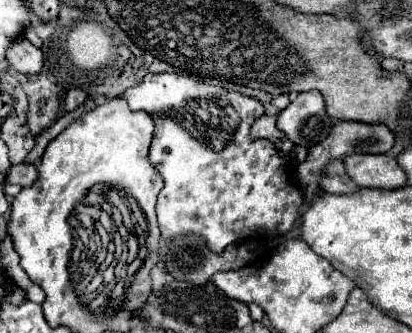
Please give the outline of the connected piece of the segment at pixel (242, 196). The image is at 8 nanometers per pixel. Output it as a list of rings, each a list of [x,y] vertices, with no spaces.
[[[146,74],[138,86],[124,92],[124,98],[130,110],[144,110],[150,116],[156,114],[156,154],[160,154],[160,160],[152,162],[152,166],[164,180],[164,188],[158,194],[156,212],[160,232],[166,242],[196,234],[206,240],[212,252],[222,254],[226,246],[238,240],[252,238],[256,234],[282,236],[292,230],[294,222],[302,214],[304,198],[290,180],[292,158],[278,150],[270,140],[250,136],[254,120],[265,112],[260,100],[180,74]]]

